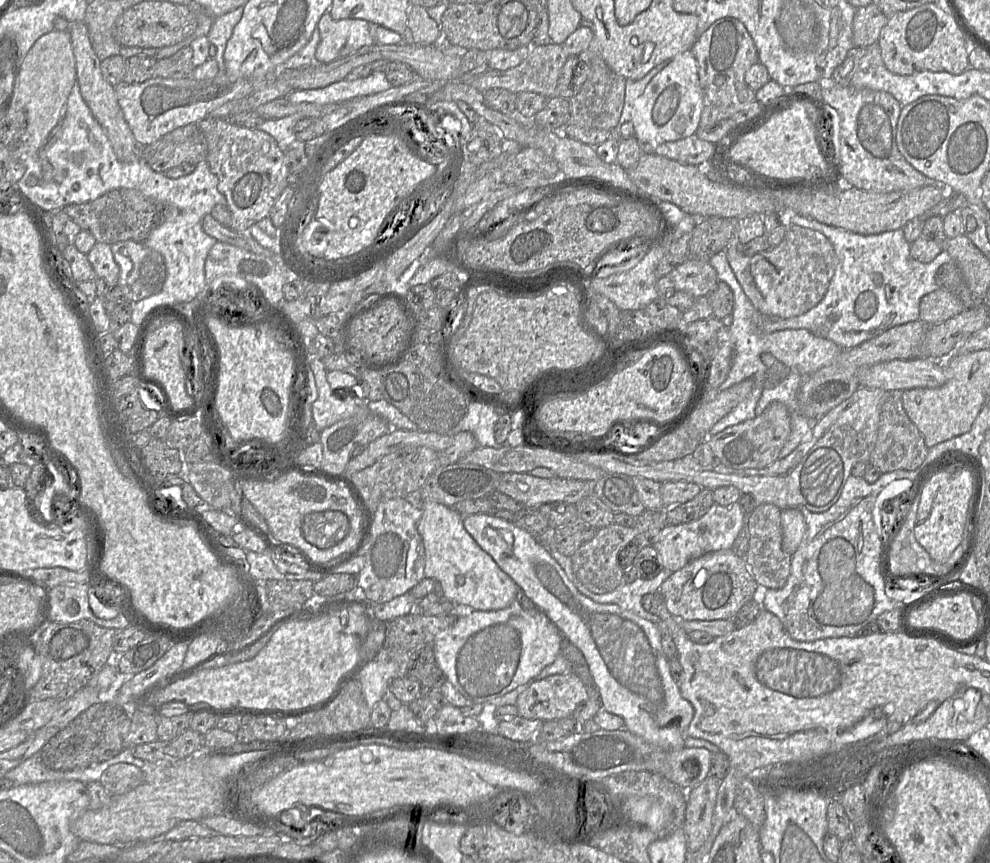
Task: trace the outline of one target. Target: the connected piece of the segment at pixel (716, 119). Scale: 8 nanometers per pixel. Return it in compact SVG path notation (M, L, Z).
M732 17L715 21L697 38L691 51L697 61L699 83L703 94L700 127L712 129L721 121L732 118L748 104L756 101L755 92L745 82L745 74L752 65L759 62L758 52L753 38L741 21Z

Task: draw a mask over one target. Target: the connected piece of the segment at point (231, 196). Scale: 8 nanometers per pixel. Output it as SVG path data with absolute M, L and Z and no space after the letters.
M206 117L198 122L208 146L206 162L218 178L218 190L226 199L234 231L247 231L270 214L274 203L287 187L284 152L274 138L257 128L246 128L229 119Z

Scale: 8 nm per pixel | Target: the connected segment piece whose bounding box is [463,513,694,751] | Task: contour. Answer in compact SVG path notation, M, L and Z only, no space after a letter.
M478 513L463 517L465 529L478 545L513 579L534 606L547 615L564 638L581 651L599 689L603 709L620 716L625 722L625 729L650 744L666 751L677 751L685 747L687 729L693 719L694 709L692 704L682 697L671 676L657 624L623 610L618 605L599 604L581 594L544 544L514 523L491 514Z

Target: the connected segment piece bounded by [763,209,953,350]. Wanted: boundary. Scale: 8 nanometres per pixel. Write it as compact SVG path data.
M783 209L782 213L777 215L780 217L781 224L786 225L786 231L790 225L798 225L826 236L834 247L837 265L825 296L815 307L791 318L765 317L763 324L768 325L773 332L785 329L806 329L814 335L833 341L842 350L857 347L892 327L919 320L922 297L938 289L935 280L938 269L953 261L945 249L929 263L921 263L913 259L910 256L910 243L905 239L902 229L863 235L818 222L796 213L793 209Z

